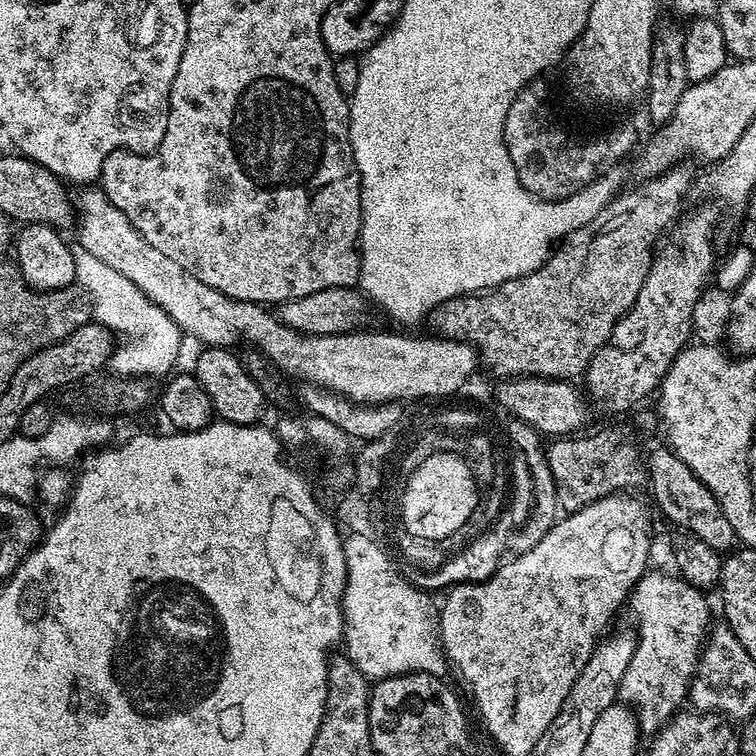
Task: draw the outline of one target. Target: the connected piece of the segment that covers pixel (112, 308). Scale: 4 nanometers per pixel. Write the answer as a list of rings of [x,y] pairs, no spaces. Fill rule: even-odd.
[[[76,242],[70,246],[71,257],[74,260],[75,274],[77,285],[83,287],[90,294],[92,298],[92,313],[93,321],[95,323],[103,325],[107,330],[120,334],[124,343],[120,343],[113,349],[112,355],[109,357],[110,368],[118,373],[122,378],[127,377],[145,377],[155,378],[154,376],[162,374],[167,375],[172,369],[170,369],[176,362],[180,348],[182,346],[182,339],[184,339],[183,332],[180,331],[180,327],[174,323],[173,319],[161,307],[158,307],[152,300],[146,298],[138,286],[134,286],[128,278],[118,273],[118,270],[111,269],[107,266],[106,262],[101,262],[98,258],[94,257],[94,254],[90,254],[85,247],[82,247],[80,243]]]

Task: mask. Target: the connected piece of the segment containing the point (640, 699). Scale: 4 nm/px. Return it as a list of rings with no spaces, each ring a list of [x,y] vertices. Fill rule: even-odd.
[[[645,571],[637,580],[626,601],[636,619],[636,649],[620,683],[619,695],[636,713],[644,734],[659,732],[687,701],[692,675],[696,673],[696,663],[710,631],[708,600],[704,597],[707,595],[679,575],[652,571]]]

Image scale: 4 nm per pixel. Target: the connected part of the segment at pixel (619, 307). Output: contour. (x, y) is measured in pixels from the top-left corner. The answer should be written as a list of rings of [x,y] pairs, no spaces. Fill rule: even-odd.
[[[676,163],[672,168],[666,169],[664,173],[659,173],[657,176],[637,183],[637,188],[632,188],[629,192],[622,193],[621,196],[615,197],[613,195],[609,199],[608,205],[602,210],[602,214],[598,214],[595,226],[589,226],[582,230],[574,230],[574,234],[570,234],[567,238],[561,240],[552,255],[548,257],[548,261],[538,270],[534,270],[525,276],[519,276],[513,280],[502,282],[497,288],[491,289],[487,294],[469,294],[466,296],[456,296],[452,300],[447,300],[445,304],[439,304],[432,311],[430,324],[433,324],[437,328],[435,331],[441,337],[449,340],[462,340],[465,344],[472,345],[478,353],[479,363],[483,367],[485,364],[494,375],[500,376],[499,378],[544,376],[548,380],[566,380],[572,382],[577,379],[575,376],[583,377],[588,363],[592,361],[592,355],[608,341],[610,334],[614,330],[614,326],[620,321],[622,316],[628,313],[630,306],[634,306],[634,302],[638,298],[638,290],[642,290],[642,282],[646,282],[646,274],[652,269],[654,245],[665,235],[669,225],[681,215],[682,209],[680,207],[684,204],[684,195],[692,188],[692,168],[688,164],[690,163]]]

